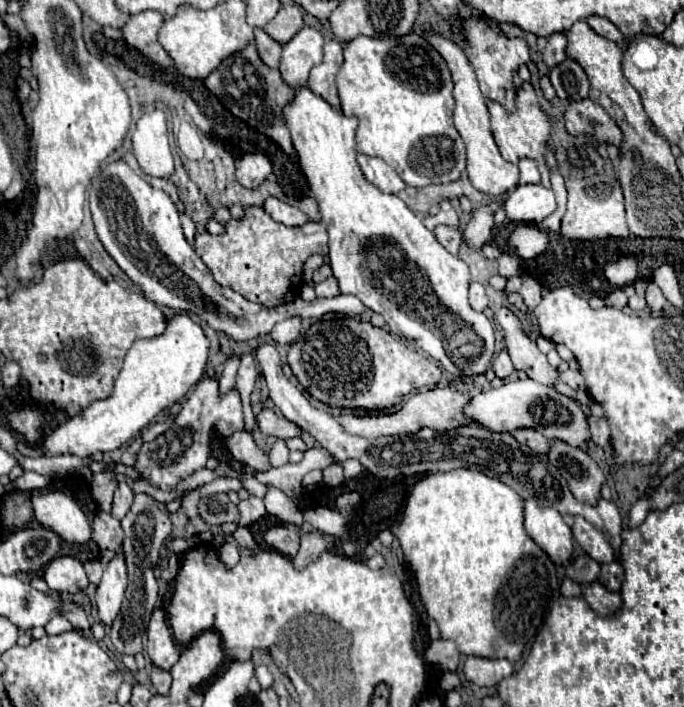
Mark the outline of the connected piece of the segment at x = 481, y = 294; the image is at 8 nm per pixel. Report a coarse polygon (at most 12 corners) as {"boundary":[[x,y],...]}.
{"boundary":[[470,284],[470,306],[486,310],[488,296],[482,284]]}

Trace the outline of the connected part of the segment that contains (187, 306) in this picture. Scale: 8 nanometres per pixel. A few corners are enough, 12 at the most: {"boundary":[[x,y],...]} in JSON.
{"boundary":[[126,162],[90,188],[98,238],[160,306],[232,340],[290,316],[358,316],[352,294],[276,308],[216,284],[162,190]]}

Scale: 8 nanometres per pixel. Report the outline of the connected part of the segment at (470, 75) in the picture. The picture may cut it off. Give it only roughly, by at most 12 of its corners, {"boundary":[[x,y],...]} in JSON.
{"boundary":[[432,32],[426,40],[454,80],[454,126],[466,144],[476,190],[516,188],[490,132],[490,114],[464,50]]}

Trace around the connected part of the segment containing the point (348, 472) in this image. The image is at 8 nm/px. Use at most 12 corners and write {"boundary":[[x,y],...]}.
{"boundary":[[348,458],[338,462],[346,480],[358,476],[364,470],[358,460]]}

